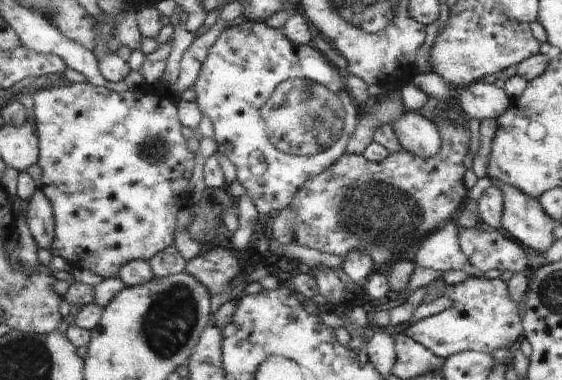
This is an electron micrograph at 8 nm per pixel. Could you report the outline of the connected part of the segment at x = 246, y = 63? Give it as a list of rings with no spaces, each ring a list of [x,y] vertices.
[[[245,20],[235,27],[227,28],[218,39],[218,42],[210,48],[210,52],[201,73],[195,84],[197,94],[196,102],[214,126],[214,138],[218,144],[218,150],[226,155],[237,168],[238,182],[246,190],[259,215],[268,215],[270,212],[283,211],[293,204],[293,200],[300,187],[308,181],[315,179],[323,172],[330,170],[346,154],[346,146],[350,136],[354,134],[360,118],[359,105],[345,85],[344,73],[334,65],[322,51],[310,45],[295,45],[285,34],[284,29],[274,29],[266,26],[264,21]]]

